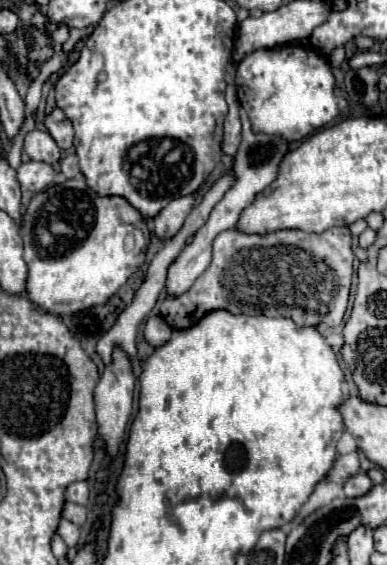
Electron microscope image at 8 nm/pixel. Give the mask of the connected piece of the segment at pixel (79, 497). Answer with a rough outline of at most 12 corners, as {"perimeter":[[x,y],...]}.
{"perimeter":[[87,483],[69,485],[65,499],[77,505],[87,505]]}

